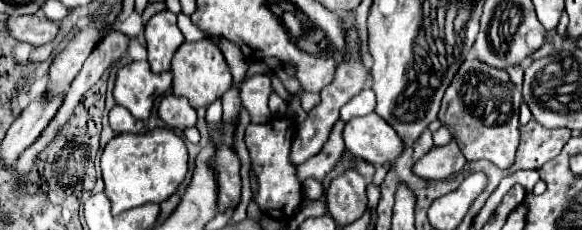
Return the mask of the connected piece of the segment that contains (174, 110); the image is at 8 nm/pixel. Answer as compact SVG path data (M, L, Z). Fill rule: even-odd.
M173 94L165 96L159 104L159 116L161 120L171 128L191 128L197 122L197 112L185 98L177 98Z

